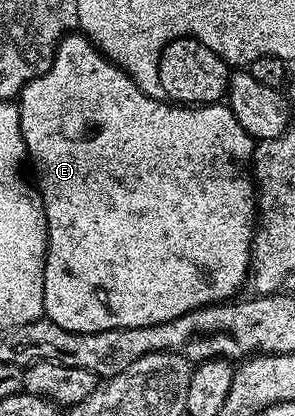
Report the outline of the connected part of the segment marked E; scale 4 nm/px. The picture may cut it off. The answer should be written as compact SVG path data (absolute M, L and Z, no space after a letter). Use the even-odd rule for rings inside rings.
M70 34L61 39L61 44L57 47L57 53L55 53L53 61L51 62L51 70L47 70L47 74L43 74L39 78L27 82L27 86L21 91L17 109L19 110L19 122L21 123L23 138L25 139L25 150L28 159L31 161L31 172L32 168L34 172L32 172L32 175L35 177L35 187L37 191L41 193L43 210L47 218L49 245L47 246L47 254L45 255L43 302L45 303L44 315L51 322L55 322L55 326L63 326L63 330L71 330L72 332L102 332L103 330L115 330L116 328L155 326L159 322L171 322L175 318L179 318L191 310L204 308L207 304L219 304L232 301L234 297L238 295L237 287L239 287L244 280L246 283L247 277L251 272L251 253L253 250L253 233L255 231L254 224L258 211L254 185L251 183L248 175L245 175L246 177L241 176L241 171L243 171L244 168L246 171L247 161L251 156L251 137L245 133L243 126L239 126L239 122L230 108L221 102L206 104L204 106L178 106L176 103L166 102L164 99L143 94L143 90L139 90L139 86L135 86L135 82L131 82L129 75L117 64L112 64L112 62L89 41L88 36L84 34Z

